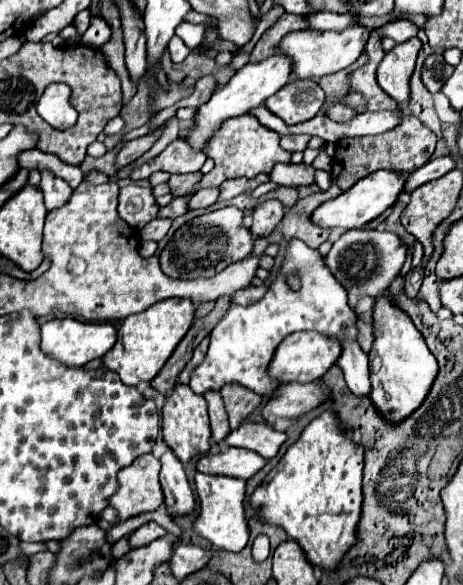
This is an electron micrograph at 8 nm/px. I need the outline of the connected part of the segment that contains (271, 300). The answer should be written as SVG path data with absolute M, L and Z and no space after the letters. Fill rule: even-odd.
M291 240L287 248L285 264L271 282L263 300L251 306L233 304L225 318L213 328L211 342L205 360L191 372L189 388L203 396L207 390L221 390L227 384L239 384L253 390L259 396L271 396L273 390L279 386L275 378L269 376L269 362L277 346L283 342L285 336L299 332L299 330L315 330L333 338L339 338L343 344L343 354L339 356L339 366L345 374L345 382L355 396L369 396L369 358L359 348L357 342L357 326L355 326L355 312L347 304L345 288L325 270L323 256L317 250L311 250L301 240ZM287 274L299 274L301 290L293 292L287 286Z

